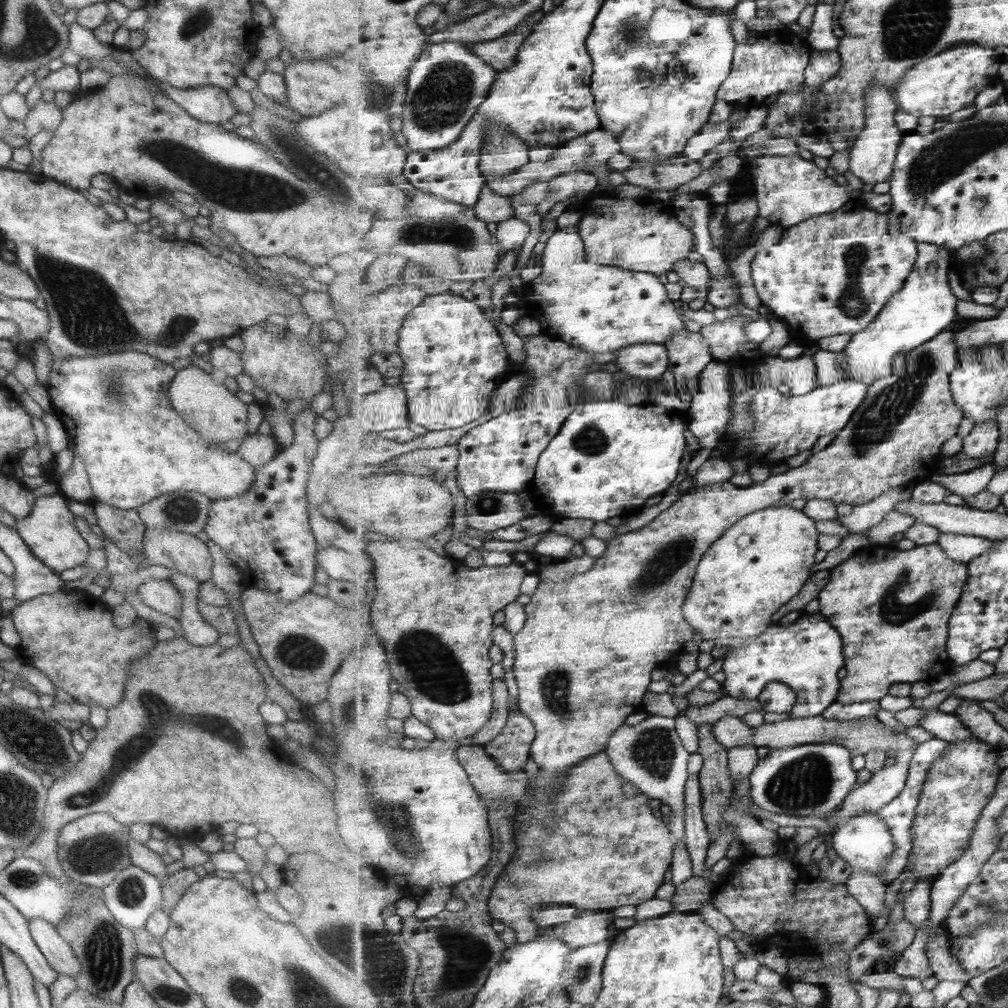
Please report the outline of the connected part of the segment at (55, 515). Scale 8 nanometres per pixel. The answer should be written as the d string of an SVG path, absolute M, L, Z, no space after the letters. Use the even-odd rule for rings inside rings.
M60 494L51 496L35 496L35 504L25 518L15 518L15 531L23 543L29 547L41 563L49 567L53 573L59 574L68 568L84 564L88 555L88 544L73 524L73 514L67 509L65 497Z

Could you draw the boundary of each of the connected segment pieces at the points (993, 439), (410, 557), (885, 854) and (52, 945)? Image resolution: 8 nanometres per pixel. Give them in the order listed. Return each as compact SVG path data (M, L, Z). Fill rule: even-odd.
M987 419L977 423L969 436L963 439L963 450L961 457L983 458L987 454L995 453L999 446L999 423L997 419Z
M360 534L355 537L354 541L361 546L365 551L372 556L374 562L374 570L372 573L372 589L373 601L371 606L372 612L372 626L377 634L383 640L385 651L387 651L388 663L392 670L392 679L394 684L398 687L399 692L409 698L412 705L413 715L431 728L436 736L436 739L441 741L460 741L470 736L475 736L489 720L493 714L493 676L491 676L491 668L493 668L493 660L490 654L491 646L494 645L493 631L495 624L493 624L493 616L504 610L512 602L515 602L521 596L521 586L523 586L523 578L527 576L527 571L523 565L515 562L509 566L481 566L481 568L474 569L468 567L463 561L455 561L449 556L440 556L435 549L427 548L423 541L413 540L389 540L384 537L377 537L371 535Z
M877 813L863 814L847 820L833 832L832 840L838 856L844 859L854 870L871 872L879 880L883 880L886 885L891 885L893 880L885 877L885 864L895 850L895 839L893 839L893 833L891 833L888 824Z
M31 918L28 920L28 929L49 967L56 973L77 980L79 962L75 959L69 944L59 936L56 928L42 918Z

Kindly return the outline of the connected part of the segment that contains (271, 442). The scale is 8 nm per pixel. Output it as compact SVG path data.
M255 432L241 441L236 453L241 459L245 459L245 462L253 467L253 470L257 470L269 462L276 455L278 449L278 444L270 434L263 435Z

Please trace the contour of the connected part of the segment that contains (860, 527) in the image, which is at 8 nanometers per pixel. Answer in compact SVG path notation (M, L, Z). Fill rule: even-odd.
M918 484L895 487L873 499L873 501L854 506L853 512L847 516L839 516L839 522L847 526L849 533L857 534L867 532L873 526L881 523L885 516L897 508L903 500L913 498L913 488Z

